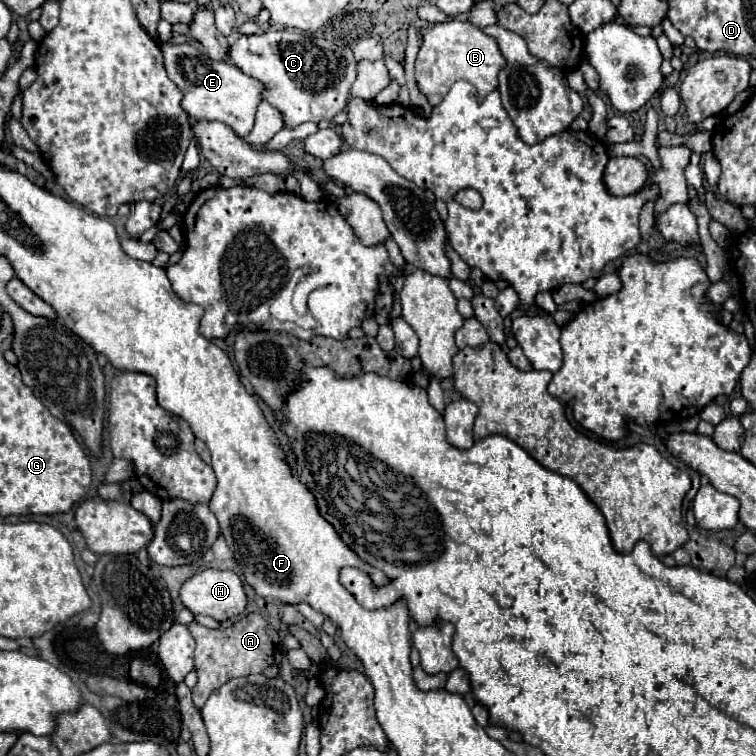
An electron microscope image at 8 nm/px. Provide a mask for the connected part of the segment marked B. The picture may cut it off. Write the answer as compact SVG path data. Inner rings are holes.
M456 18L434 24L422 38L422 46L416 58L416 82L420 92L428 98L432 106L440 104L444 94L456 80L468 80L478 88L480 98L486 98L498 86L498 72L504 68L506 60L494 38L484 34L478 26L470 22L460 22Z

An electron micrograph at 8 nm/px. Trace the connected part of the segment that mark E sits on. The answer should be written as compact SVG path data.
M162 44L164 64L168 78L184 92L182 108L194 120L216 120L228 124L236 136L246 138L254 126L254 114L262 102L264 84L240 72L234 64L220 60L210 60L192 44Z

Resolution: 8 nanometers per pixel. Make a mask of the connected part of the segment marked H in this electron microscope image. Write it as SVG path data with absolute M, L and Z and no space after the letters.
M202 570L182 584L180 600L194 614L212 616L218 622L240 616L246 610L246 592L240 576L232 570Z

